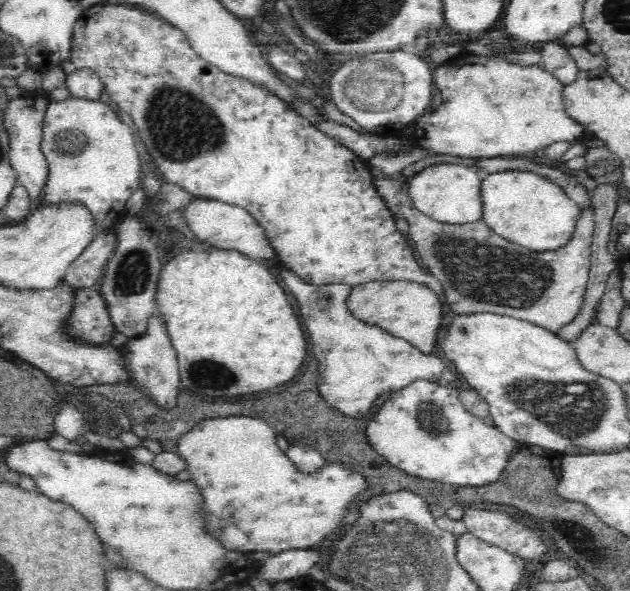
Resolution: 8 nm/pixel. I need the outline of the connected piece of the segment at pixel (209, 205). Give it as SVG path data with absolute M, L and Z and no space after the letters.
M198 197L194 199L194 203L182 207L180 211L183 211L183 217L196 235L196 239L200 239L206 247L210 245L211 249L235 250L261 262L276 258L276 251L270 244L270 240L266 238L262 224L258 223L248 210L240 206Z

